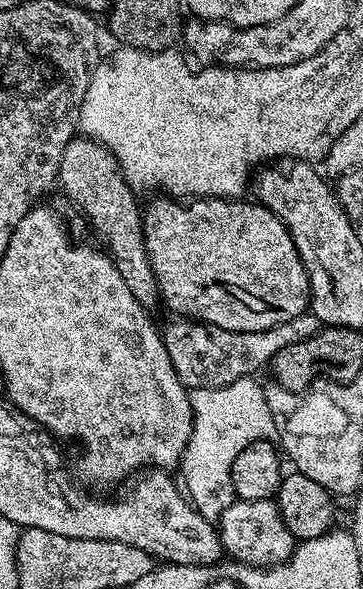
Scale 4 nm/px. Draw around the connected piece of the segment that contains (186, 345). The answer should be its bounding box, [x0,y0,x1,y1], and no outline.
[162,312,323,390]

